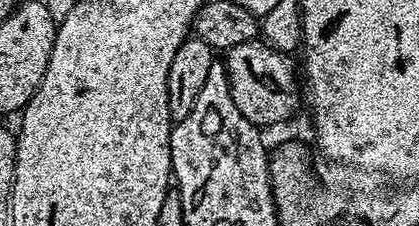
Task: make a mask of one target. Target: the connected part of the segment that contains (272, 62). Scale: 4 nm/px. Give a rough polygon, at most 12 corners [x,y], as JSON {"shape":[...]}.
{"shape":[[259,38],[226,53],[233,102],[256,126],[301,108],[301,80]]}

